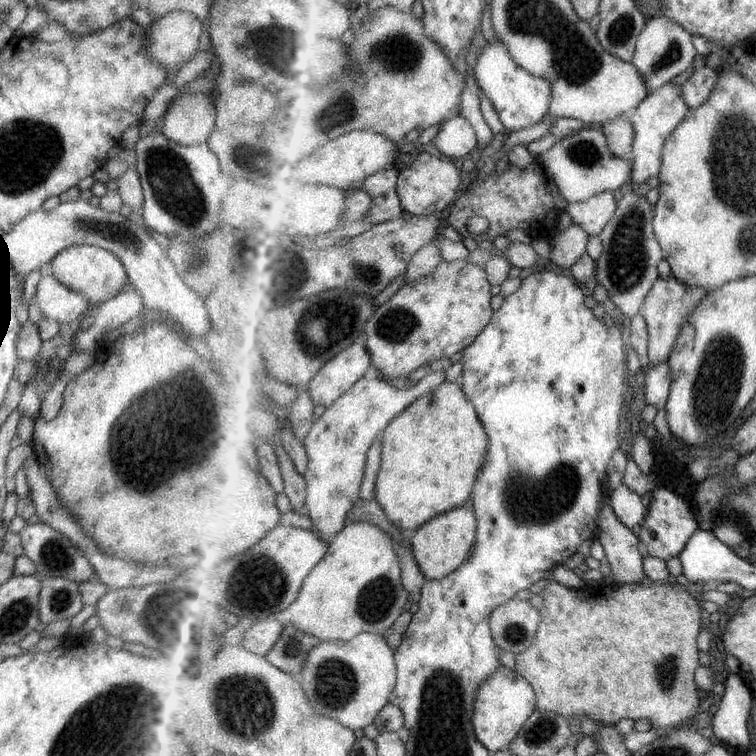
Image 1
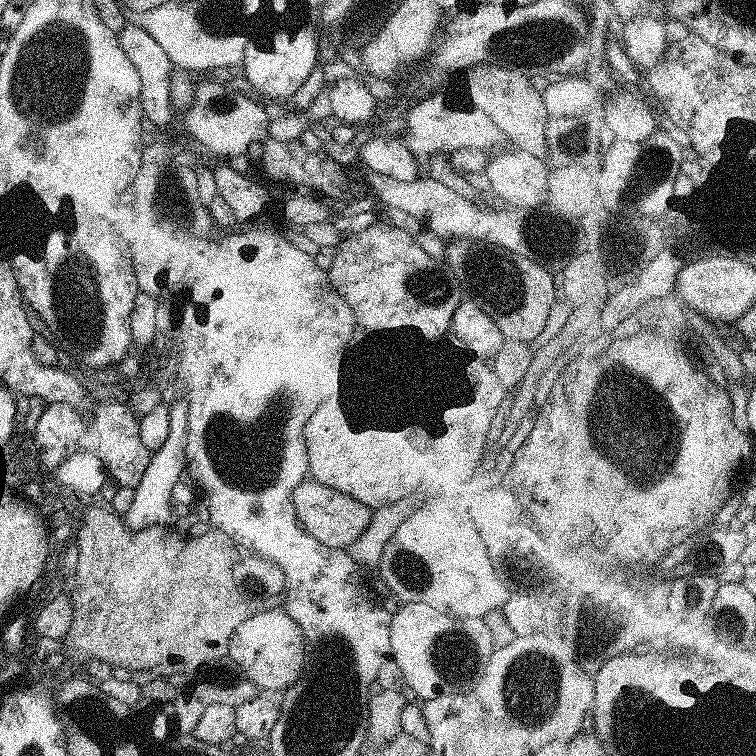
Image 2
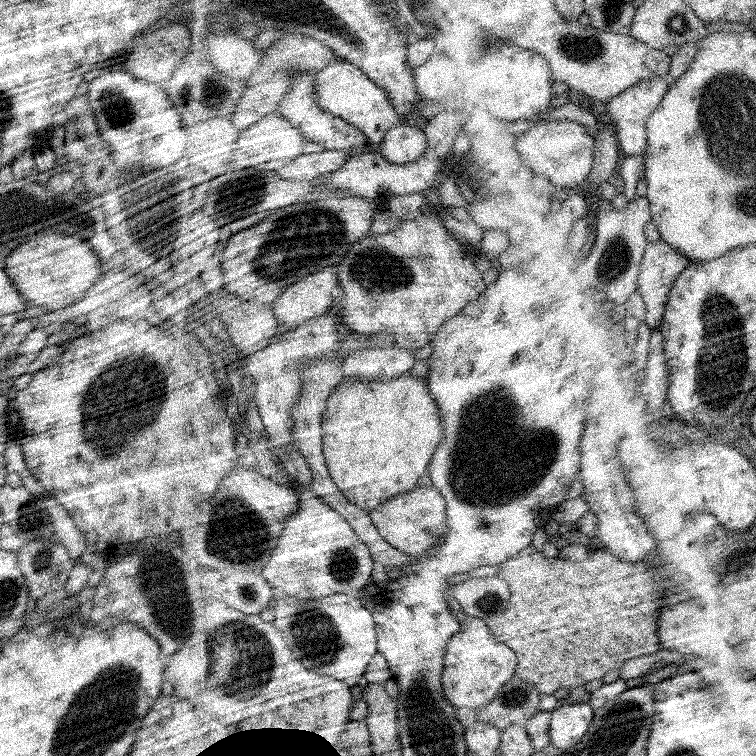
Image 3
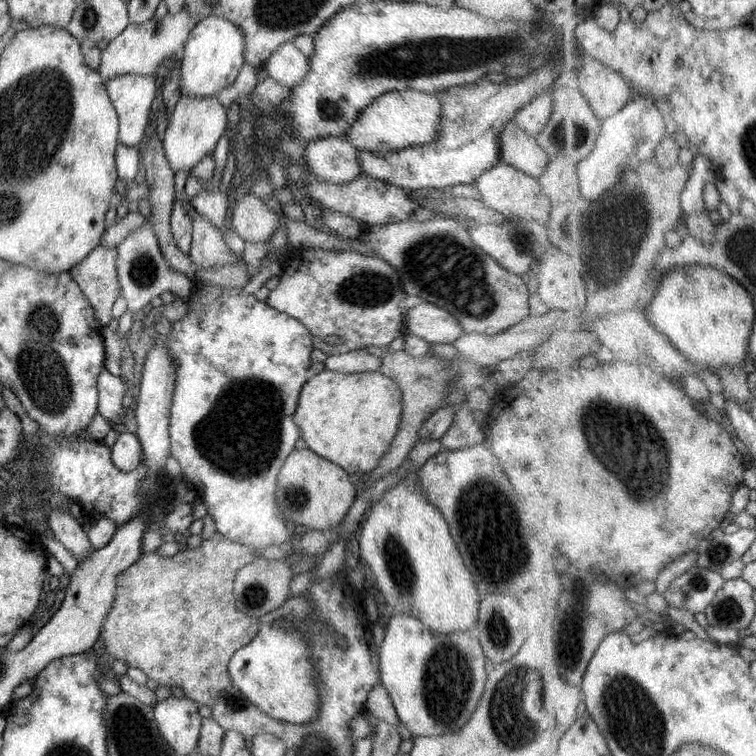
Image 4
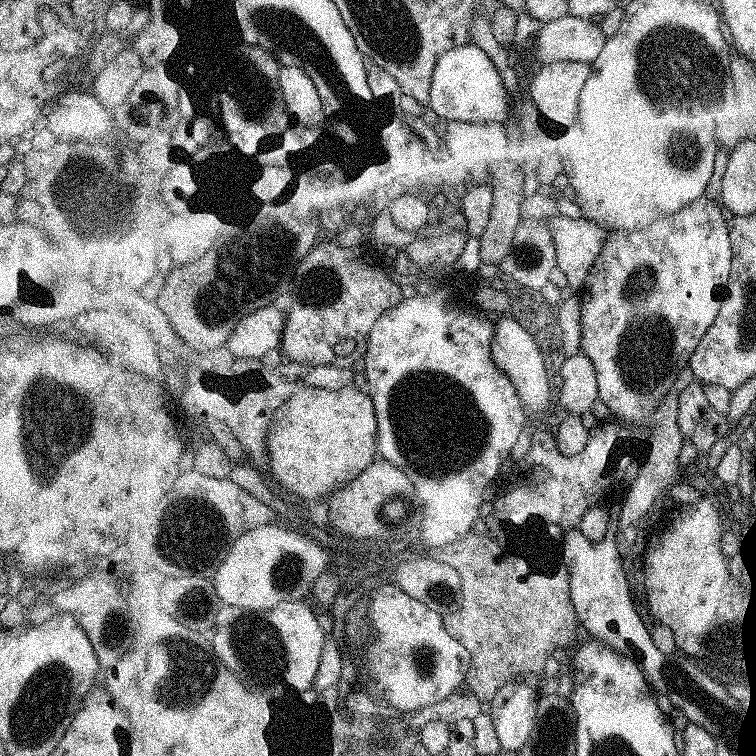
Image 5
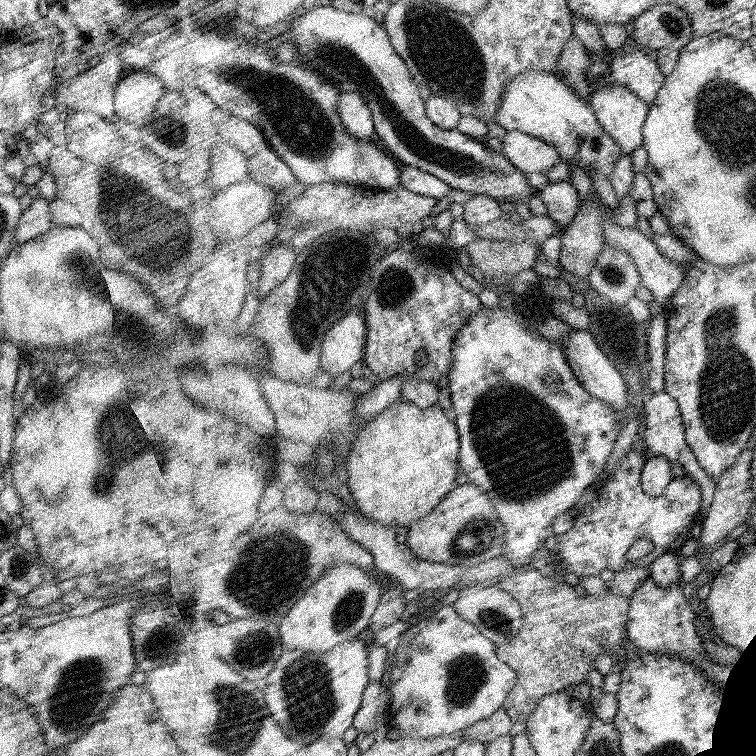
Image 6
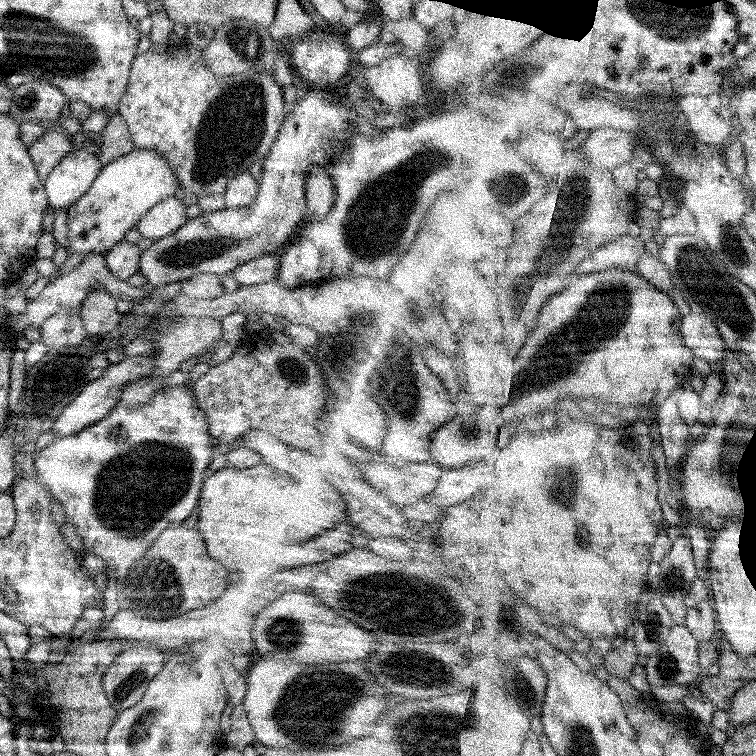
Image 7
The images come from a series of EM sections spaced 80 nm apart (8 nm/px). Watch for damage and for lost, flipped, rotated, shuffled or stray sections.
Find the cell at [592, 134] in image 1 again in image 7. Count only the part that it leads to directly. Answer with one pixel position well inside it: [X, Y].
[165, 218]

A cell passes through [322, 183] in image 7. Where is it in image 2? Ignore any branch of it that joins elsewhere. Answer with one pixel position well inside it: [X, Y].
[445, 121]

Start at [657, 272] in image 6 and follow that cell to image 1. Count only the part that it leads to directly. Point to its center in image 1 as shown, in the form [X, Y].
[665, 308]

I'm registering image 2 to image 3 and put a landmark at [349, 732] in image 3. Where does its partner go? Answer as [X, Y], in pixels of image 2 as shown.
[418, 749]

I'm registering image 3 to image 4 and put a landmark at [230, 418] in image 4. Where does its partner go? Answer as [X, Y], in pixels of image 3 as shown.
[509, 434]

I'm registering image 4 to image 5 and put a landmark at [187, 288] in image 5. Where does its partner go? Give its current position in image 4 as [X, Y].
[506, 296]

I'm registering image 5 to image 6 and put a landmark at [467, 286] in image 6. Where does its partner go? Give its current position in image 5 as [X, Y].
[394, 287]

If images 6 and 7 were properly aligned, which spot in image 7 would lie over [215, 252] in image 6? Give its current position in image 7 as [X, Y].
[483, 327]

